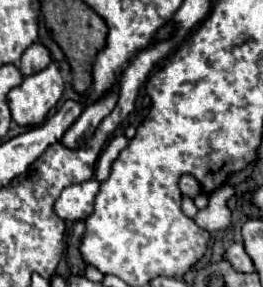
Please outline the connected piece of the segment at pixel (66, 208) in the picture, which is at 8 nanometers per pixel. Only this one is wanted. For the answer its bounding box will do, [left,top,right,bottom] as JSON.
[53,179,99,221]

